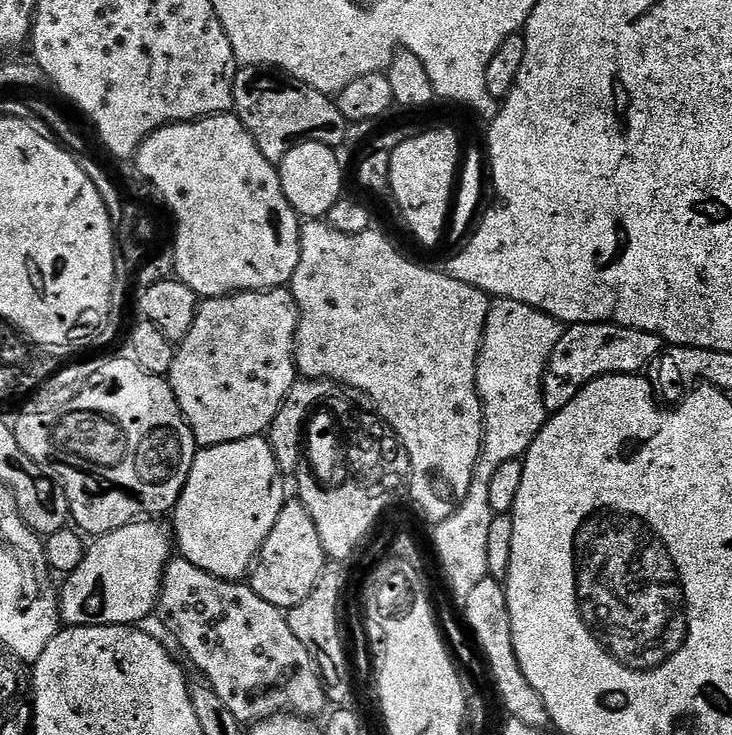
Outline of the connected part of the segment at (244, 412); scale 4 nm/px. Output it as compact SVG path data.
M287 287L213 296L197 307L194 326L190 326L190 334L179 341L176 357L166 377L197 445L225 444L267 433L286 394L298 379L294 363L297 315L296 300Z

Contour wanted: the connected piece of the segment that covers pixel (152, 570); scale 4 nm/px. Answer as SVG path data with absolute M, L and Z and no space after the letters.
M148 518L137 520L134 524L95 537L87 545L82 562L78 562L78 570L67 573L65 580L68 581L58 592L60 618L65 625L136 626L144 622L140 620L155 613L164 581L164 568L174 552L169 533L167 536L156 524L159 523Z

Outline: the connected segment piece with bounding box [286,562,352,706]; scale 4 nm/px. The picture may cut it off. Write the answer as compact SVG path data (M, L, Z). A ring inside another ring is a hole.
M340 562L325 563L314 590L310 590L310 594L306 594L306 598L302 598L298 606L289 608L286 612L294 638L298 638L298 642L302 642L302 646L306 646L306 650L312 655L312 662L328 693L328 704L332 706L347 705L348 695L352 692L352 680L348 677L348 652L344 649L344 632L340 629L340 595L344 592L344 568L345 565Z

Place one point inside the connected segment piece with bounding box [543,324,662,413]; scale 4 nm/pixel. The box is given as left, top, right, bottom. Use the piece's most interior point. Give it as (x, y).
(586, 352)

